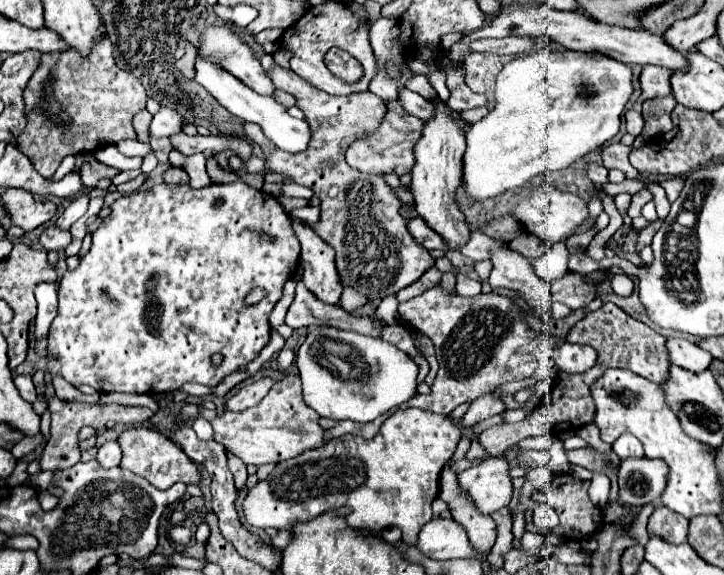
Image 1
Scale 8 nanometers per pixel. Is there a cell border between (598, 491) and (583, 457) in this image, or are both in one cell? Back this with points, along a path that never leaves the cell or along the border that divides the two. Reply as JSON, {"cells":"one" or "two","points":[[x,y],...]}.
{"cells":"two","points":[[593,471],[601,471],[610,478],[611,491],[609,494],[609,502]]}

